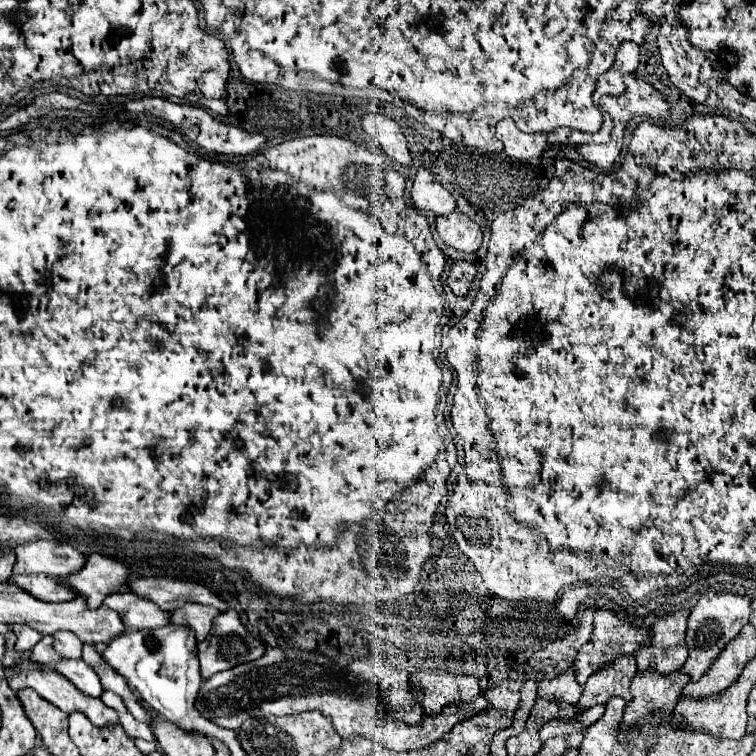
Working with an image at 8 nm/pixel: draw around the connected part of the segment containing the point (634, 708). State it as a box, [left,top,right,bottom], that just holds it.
[621,670,689,730]

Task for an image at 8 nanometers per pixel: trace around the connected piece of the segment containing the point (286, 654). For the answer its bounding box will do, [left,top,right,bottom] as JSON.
[197,648,489,752]

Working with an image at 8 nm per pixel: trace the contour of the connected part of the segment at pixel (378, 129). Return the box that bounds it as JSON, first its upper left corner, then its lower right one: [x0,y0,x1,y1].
[363,114,411,166]

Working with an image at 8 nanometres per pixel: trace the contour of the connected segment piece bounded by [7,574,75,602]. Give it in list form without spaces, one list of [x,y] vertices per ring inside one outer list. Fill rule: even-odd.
[[[13,574],[7,582],[17,584],[19,588],[23,588],[27,594],[31,594],[33,598],[37,598],[41,602],[67,602],[67,600],[75,598],[73,590],[61,588],[57,584],[57,580],[47,578],[45,574],[33,574],[33,576]]]

